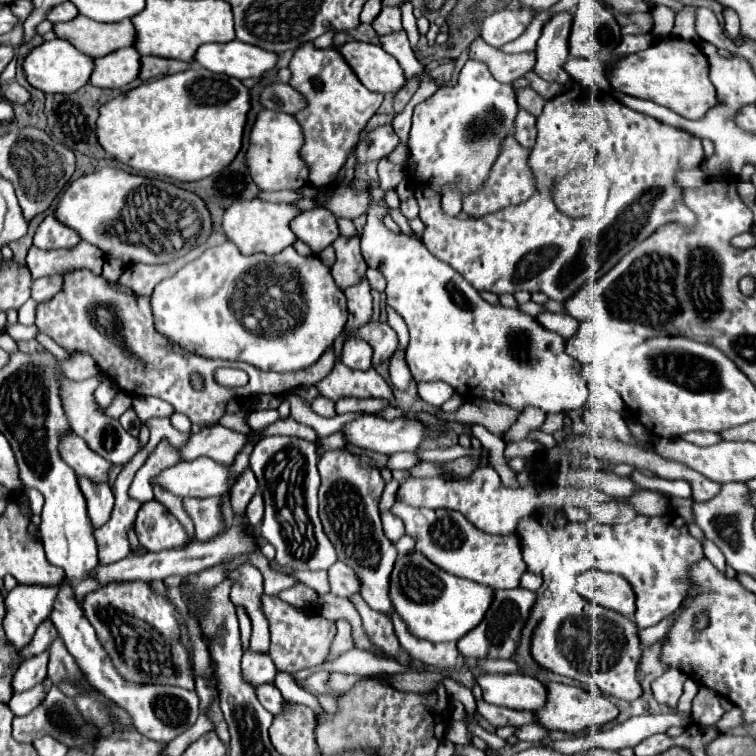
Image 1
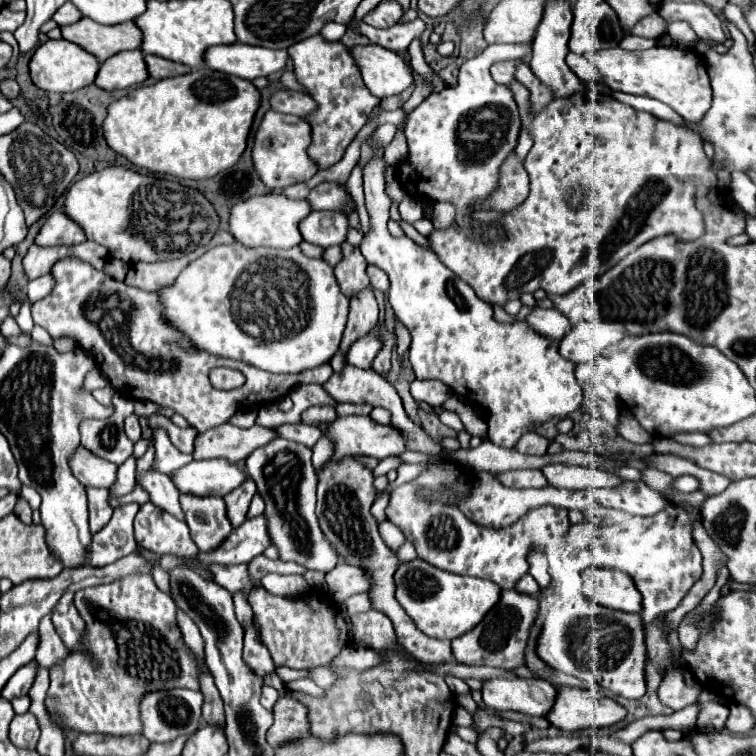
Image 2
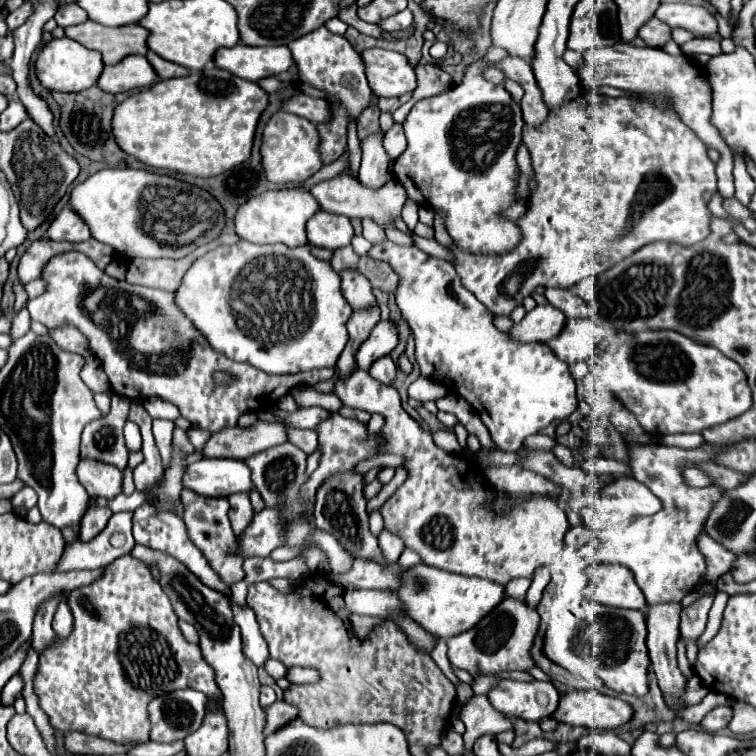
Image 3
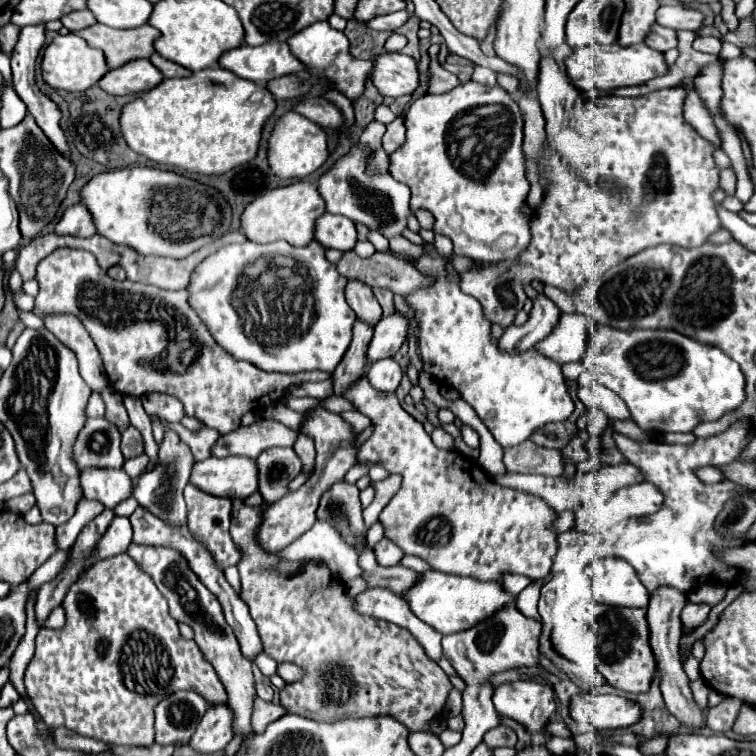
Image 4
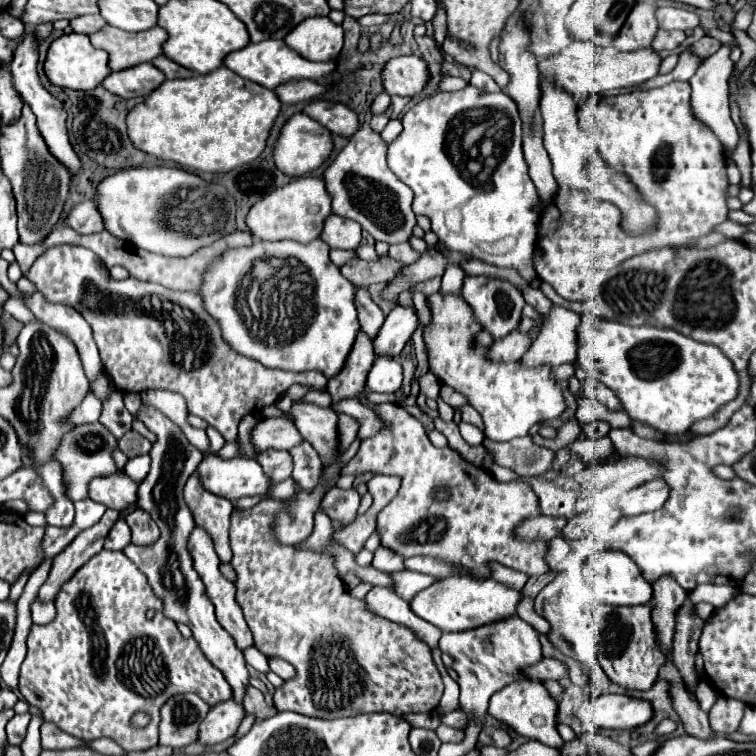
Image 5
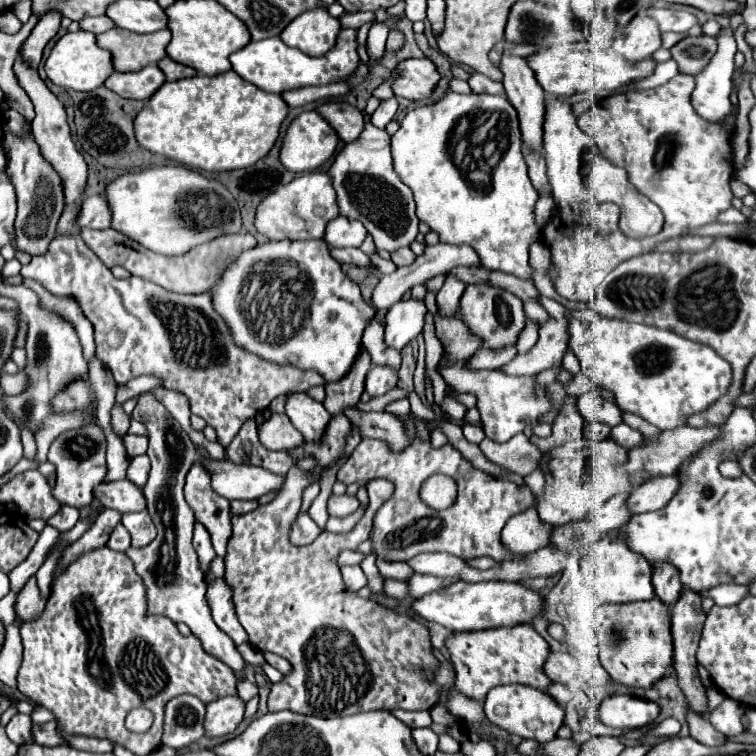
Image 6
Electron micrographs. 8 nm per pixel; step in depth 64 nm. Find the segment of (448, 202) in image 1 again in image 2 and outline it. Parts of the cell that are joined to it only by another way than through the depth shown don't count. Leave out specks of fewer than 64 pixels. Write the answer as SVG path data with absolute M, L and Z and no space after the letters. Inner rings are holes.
M436 204L434 206L434 216L432 216L434 228L438 230L450 228L452 216L456 216L456 208L452 208L452 204Z

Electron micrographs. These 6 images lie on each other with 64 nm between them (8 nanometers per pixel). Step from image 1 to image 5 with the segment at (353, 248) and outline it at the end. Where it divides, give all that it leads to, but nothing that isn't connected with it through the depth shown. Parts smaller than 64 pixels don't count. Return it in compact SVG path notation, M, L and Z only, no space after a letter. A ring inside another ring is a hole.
M358 288L356 306L360 308L360 324L362 324L362 330L366 332L366 336L372 336L370 340L374 342L374 338L376 338L376 334L378 334L382 322L384 322L384 314L382 314L382 310L370 300L366 288Z

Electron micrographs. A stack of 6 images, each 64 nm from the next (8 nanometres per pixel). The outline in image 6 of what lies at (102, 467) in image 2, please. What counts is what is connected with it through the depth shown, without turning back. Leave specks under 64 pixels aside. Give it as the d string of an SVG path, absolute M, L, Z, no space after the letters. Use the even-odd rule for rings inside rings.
M120 480L120 482L110 482L110 484L102 482L100 486L94 488L94 492L104 504L104 508L114 508L122 514L146 510L146 498L144 498L142 488L138 488L130 480Z

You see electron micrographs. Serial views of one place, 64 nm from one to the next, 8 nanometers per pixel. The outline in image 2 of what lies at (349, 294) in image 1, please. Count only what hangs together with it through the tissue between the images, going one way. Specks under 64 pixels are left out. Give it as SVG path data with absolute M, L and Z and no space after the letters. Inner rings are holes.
M372 288L364 290L362 294L358 294L356 298L350 300L350 314L348 314L348 324L344 330L344 340L340 344L342 356L346 358L350 346L366 336L374 326L378 324L378 304L376 298L372 294Z

